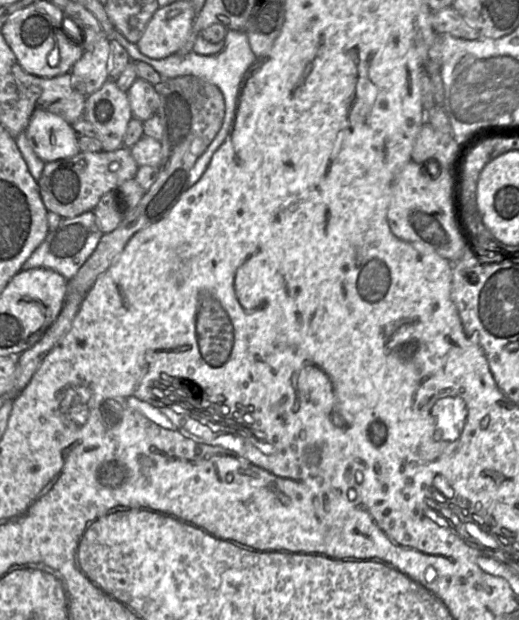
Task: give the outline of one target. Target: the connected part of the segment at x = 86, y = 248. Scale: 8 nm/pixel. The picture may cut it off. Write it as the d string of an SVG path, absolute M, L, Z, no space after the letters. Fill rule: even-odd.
M87 211L74 218L63 218L57 229L50 231L41 245L27 259L22 269L48 268L70 281L94 252L102 235L93 211Z

